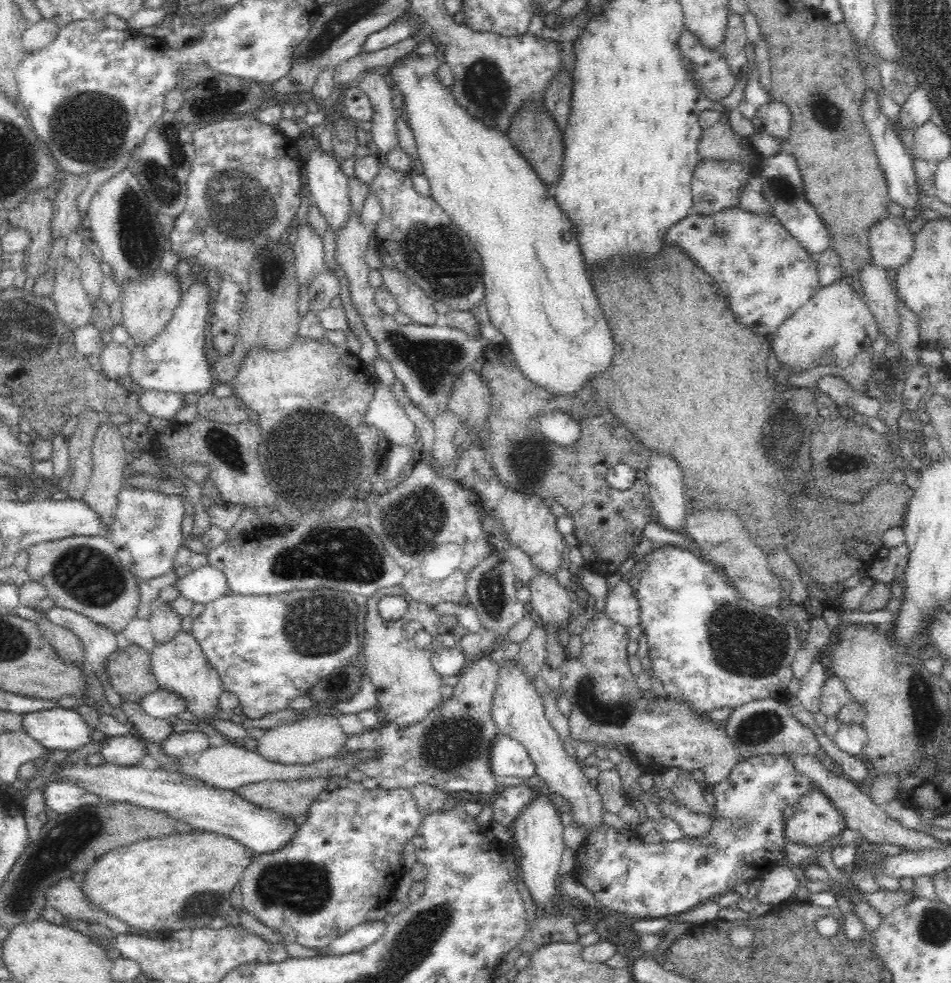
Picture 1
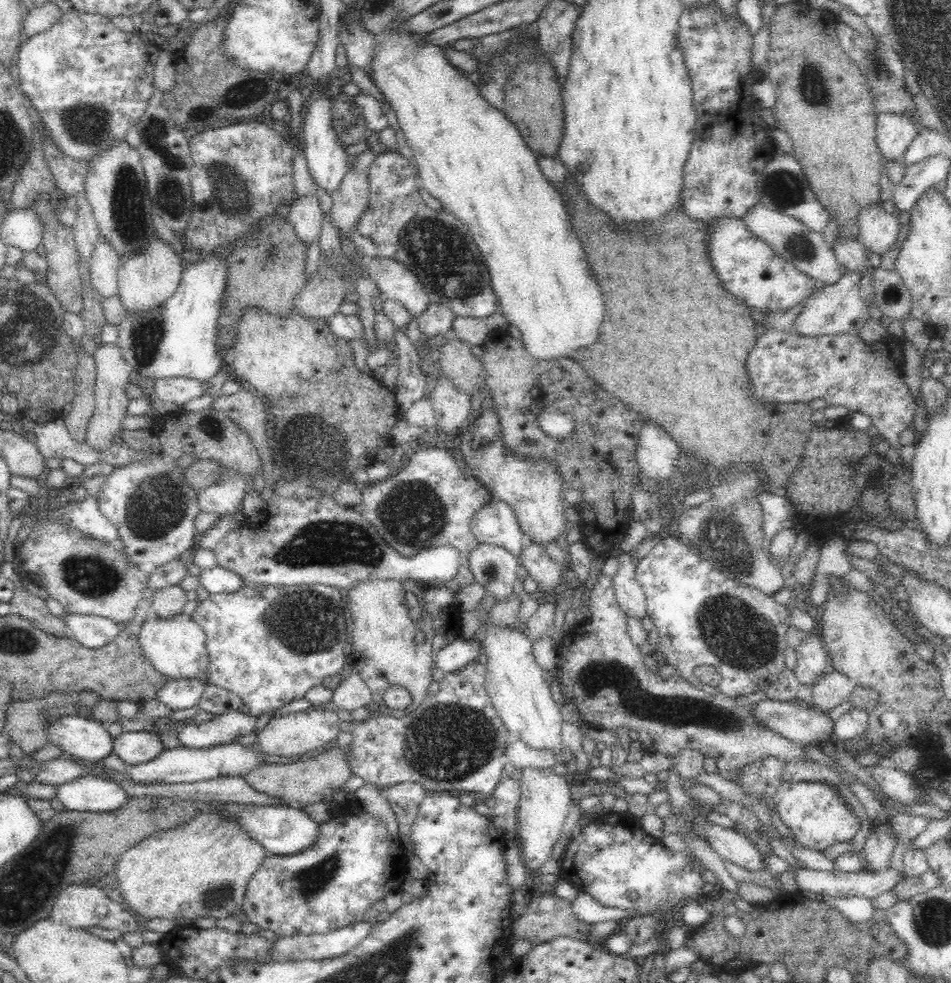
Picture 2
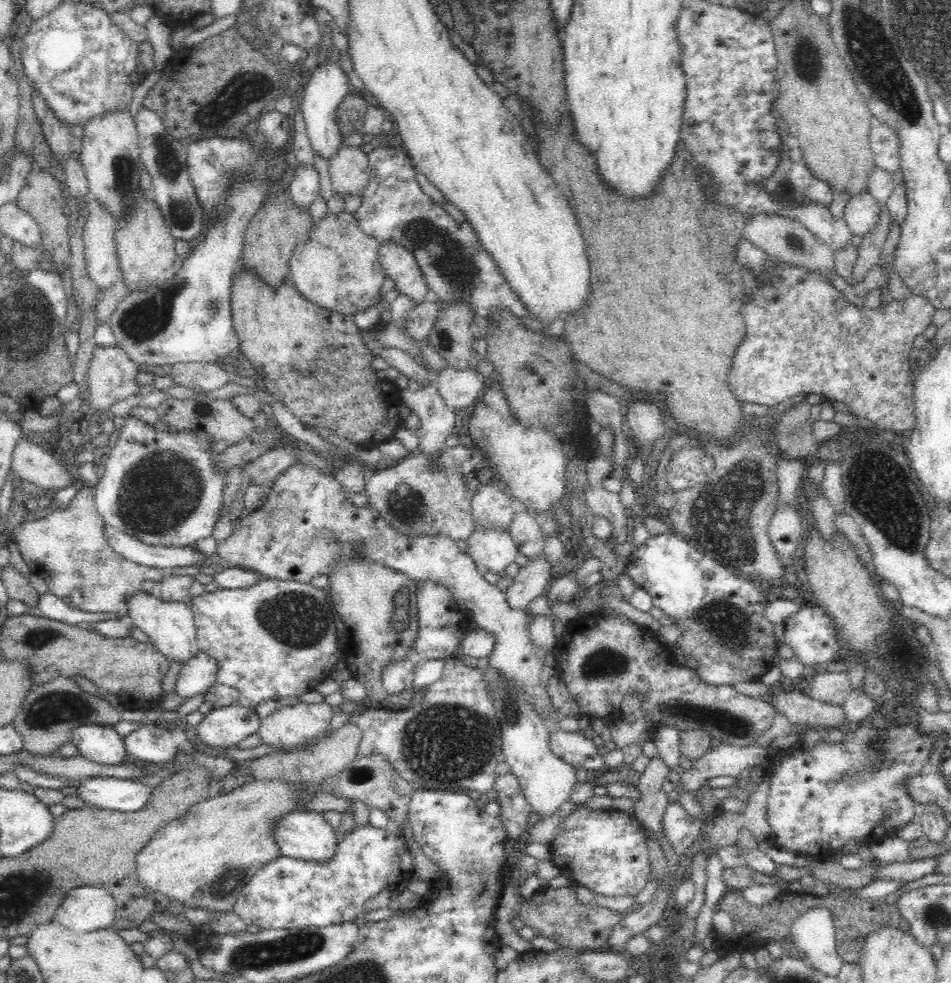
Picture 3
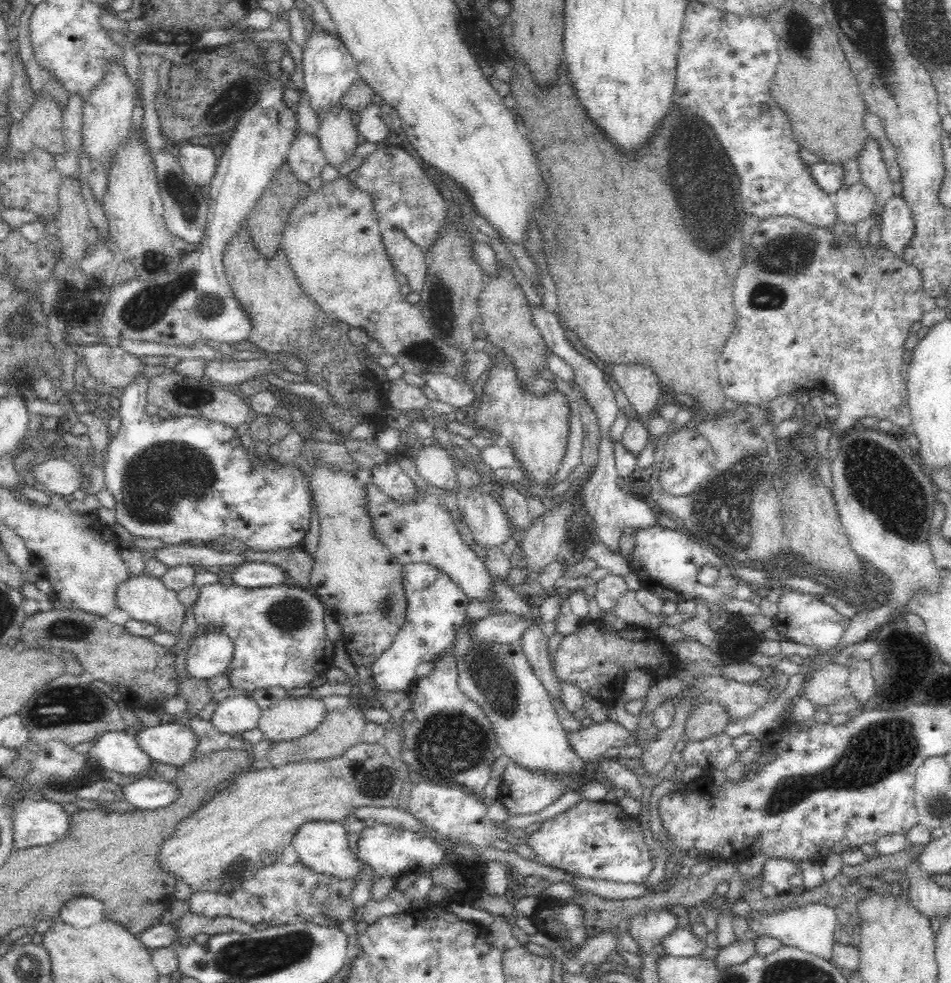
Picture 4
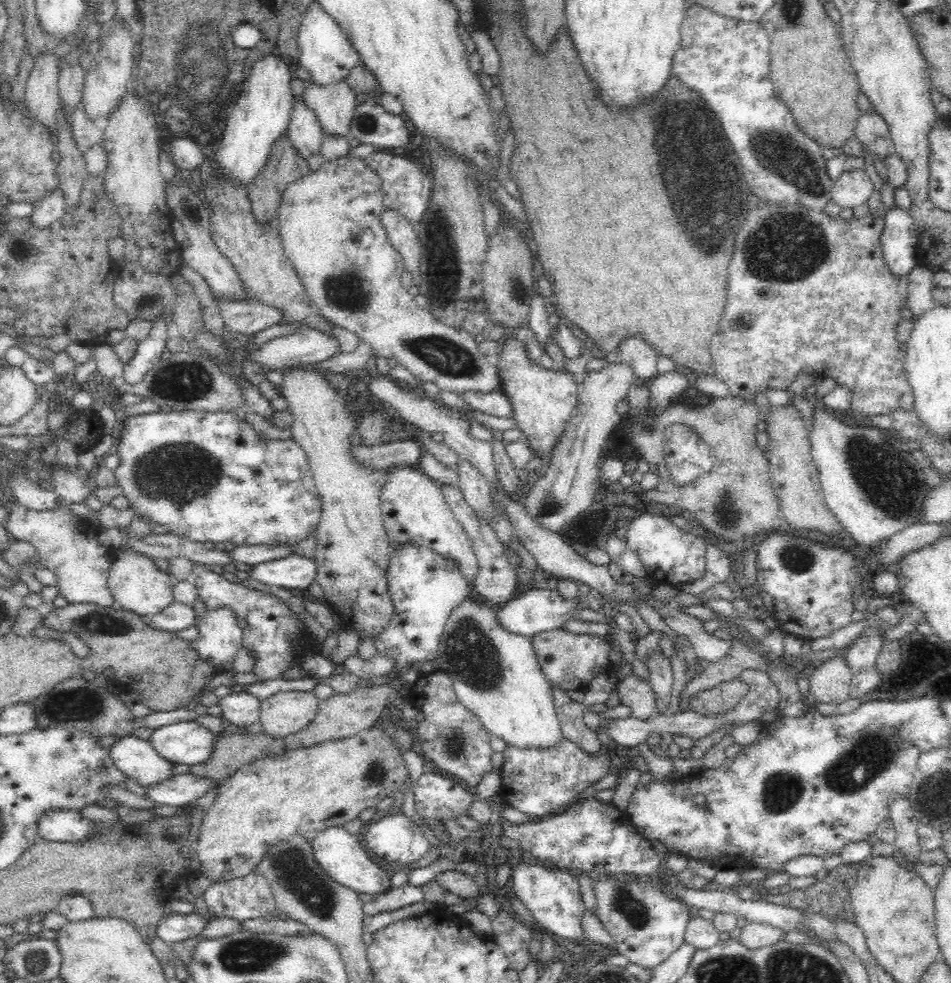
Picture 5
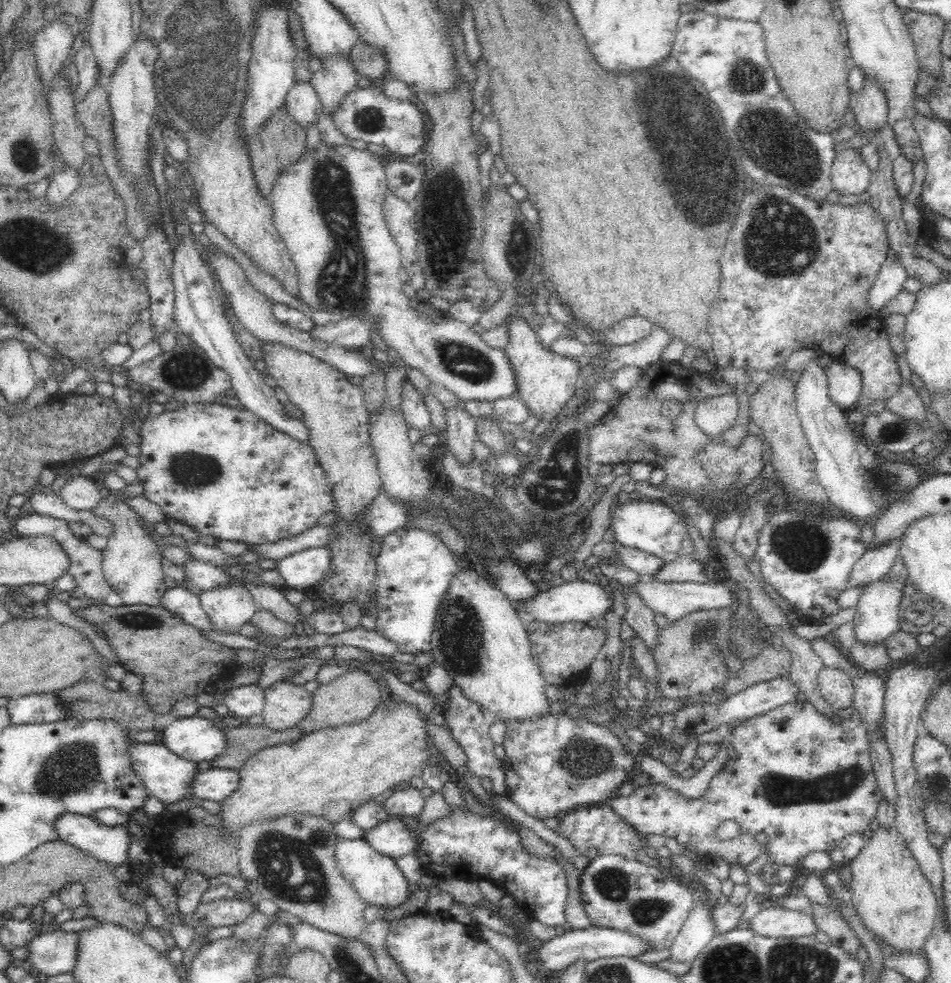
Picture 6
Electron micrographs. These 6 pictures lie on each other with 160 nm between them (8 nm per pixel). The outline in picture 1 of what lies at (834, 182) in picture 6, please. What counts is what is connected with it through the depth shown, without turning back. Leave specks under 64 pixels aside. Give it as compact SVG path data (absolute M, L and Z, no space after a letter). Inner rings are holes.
M905 218L880 219L869 230L869 247L875 265L886 270L908 264L915 249L913 234L908 231Z

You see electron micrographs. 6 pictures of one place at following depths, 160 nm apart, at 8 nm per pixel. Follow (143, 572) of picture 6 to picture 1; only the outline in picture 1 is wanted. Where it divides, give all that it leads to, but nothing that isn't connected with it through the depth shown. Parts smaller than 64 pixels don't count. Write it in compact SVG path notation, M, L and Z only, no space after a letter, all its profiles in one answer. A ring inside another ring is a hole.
M178 631L176 636L167 643L155 645L151 654L151 670L160 690L176 693L184 699L184 710L195 715L202 723L210 726L220 720L217 713L220 693L224 692L222 682L208 659L204 656L198 641L191 633Z

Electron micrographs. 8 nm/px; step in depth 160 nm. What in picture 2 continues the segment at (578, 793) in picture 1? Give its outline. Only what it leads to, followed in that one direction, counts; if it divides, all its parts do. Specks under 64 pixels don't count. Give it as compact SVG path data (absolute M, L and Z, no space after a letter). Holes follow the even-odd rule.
M517 624L514 627L488 627L482 645L488 656L485 688L509 738L520 739L536 750L550 750L554 755L561 755L564 751L561 708L550 694L549 677L532 655L533 644L526 637L526 630Z

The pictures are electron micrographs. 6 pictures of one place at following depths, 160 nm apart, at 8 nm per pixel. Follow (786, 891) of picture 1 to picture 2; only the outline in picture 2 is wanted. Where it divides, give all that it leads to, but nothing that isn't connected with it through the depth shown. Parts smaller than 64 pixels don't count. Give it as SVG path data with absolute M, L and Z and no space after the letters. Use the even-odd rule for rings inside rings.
M888 867L885 871L873 874L870 870L860 872L844 872L842 870L818 871L813 869L796 869L794 881L798 885L798 891L830 894L833 898L852 898L862 896L864 898L876 898L878 895L890 891L902 876Z

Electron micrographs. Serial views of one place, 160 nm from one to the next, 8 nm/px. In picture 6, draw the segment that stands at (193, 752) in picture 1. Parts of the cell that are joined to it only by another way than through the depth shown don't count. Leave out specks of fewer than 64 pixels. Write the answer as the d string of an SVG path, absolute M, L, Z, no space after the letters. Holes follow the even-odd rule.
M255 685L240 686L231 689L222 702L226 704L230 717L245 721L263 711L264 691Z

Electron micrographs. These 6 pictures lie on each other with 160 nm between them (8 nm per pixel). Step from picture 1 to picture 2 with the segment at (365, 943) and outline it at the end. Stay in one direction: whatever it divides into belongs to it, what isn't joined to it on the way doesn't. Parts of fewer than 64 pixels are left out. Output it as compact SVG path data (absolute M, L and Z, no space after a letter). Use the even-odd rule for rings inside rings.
M363 921L324 934L278 936L266 963L336 958L359 946L364 938L368 938L374 925L374 921Z

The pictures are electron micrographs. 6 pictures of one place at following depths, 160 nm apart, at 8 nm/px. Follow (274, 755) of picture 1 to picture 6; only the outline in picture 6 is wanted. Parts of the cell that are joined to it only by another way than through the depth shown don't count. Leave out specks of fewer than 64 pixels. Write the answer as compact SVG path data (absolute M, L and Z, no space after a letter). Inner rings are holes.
M275 683L264 690L263 724L277 731L292 728L308 716L312 703L312 694L304 686Z

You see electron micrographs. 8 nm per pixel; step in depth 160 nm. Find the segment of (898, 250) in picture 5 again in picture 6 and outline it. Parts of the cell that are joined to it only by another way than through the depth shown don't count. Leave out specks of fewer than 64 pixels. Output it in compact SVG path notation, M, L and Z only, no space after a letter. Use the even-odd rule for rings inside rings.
M888 248L877 279L868 291L868 304L874 310L879 311L881 308L884 308L903 290L904 281L908 277L906 268L904 268L902 261L897 257L895 250Z

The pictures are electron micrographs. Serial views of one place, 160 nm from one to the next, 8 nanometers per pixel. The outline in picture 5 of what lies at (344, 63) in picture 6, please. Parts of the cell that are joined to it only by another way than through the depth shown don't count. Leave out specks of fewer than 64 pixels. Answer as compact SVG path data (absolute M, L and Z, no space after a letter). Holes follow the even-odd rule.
M345 80L323 87L314 83L308 84L302 99L316 115L324 136L344 137L350 132L357 103L354 91Z

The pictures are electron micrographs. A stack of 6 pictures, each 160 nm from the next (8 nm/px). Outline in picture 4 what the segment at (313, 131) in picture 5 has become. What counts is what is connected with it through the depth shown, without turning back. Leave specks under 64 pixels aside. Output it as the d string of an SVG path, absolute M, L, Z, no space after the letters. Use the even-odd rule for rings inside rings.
M298 131L295 140L292 141L287 163L290 165L290 172L302 183L319 177L326 166L319 138Z

